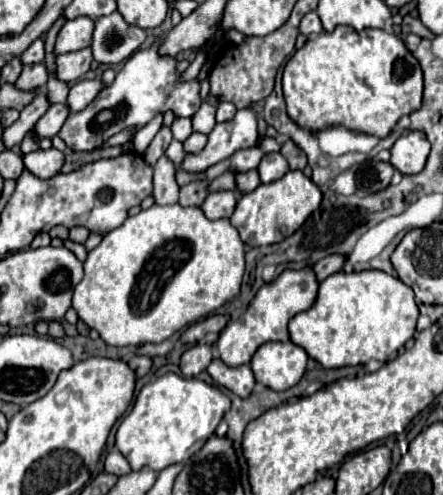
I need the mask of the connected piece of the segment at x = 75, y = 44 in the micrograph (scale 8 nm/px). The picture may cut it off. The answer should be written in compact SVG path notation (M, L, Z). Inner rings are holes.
M77 17L77 19L67 21L57 35L55 53L61 55L61 53L89 47L89 41L93 39L93 25L95 21L91 17Z

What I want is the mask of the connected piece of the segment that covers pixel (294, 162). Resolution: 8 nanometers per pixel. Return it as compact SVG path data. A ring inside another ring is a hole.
M287 139L283 143L281 155L287 159L287 163L289 163L291 169L305 169L305 165L307 165L307 155L291 139Z

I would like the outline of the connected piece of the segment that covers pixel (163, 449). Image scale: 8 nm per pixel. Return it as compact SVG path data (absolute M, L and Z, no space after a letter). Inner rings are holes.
M169 371L139 391L133 409L117 427L115 445L133 471L151 467L159 473L197 453L215 433L215 427L230 408L231 400L218 386Z

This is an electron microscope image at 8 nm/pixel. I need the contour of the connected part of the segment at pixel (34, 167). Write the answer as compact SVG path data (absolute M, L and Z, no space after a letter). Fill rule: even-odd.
M53 147L47 149L47 151L37 149L37 151L29 153L29 155L25 155L23 161L25 161L25 167L33 175L37 175L41 179L49 179L49 177L53 177L53 175L57 175L61 171L61 167L65 163L65 155L61 151L57 151L57 149L53 149Z

